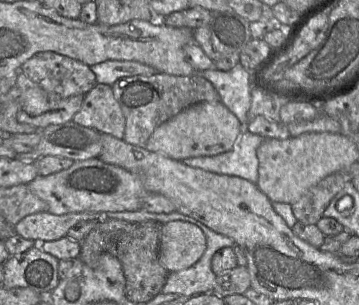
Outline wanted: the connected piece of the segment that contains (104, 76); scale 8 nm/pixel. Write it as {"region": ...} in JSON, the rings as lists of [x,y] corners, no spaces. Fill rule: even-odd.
{"region":[[[108,60],[90,66],[96,76],[96,82],[112,86],[118,79],[136,75],[150,76],[158,71],[136,61]]]}

